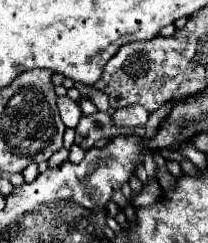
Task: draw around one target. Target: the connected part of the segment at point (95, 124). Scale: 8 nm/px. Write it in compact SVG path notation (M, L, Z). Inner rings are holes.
M94 113L94 115L82 115L80 123L76 127L76 143L82 149L90 149L98 139L112 139L116 135L128 135L128 133L136 133L140 137L144 137L146 129L144 127L128 127L128 129L120 129L112 125L110 113Z

